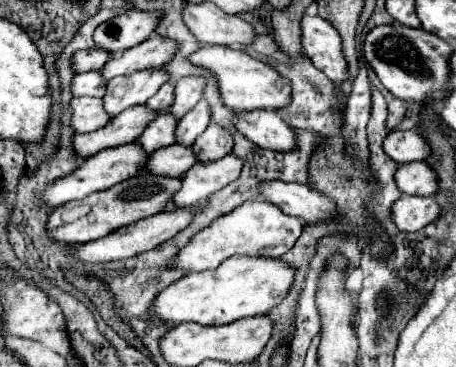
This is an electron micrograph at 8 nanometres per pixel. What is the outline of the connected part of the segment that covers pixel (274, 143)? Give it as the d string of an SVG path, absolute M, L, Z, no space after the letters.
M251 111L247 115L235 113L235 125L247 139L263 149L293 151L297 149L297 133L275 111Z

